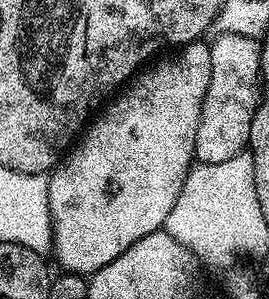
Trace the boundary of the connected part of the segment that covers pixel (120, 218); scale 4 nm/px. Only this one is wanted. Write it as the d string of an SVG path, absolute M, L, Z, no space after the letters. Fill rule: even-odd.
M197 39L192 44L182 45L180 52L183 53L176 60L152 63L147 76L136 75L86 125L85 131L78 137L79 145L76 148L74 145L62 163L50 173L47 189L51 211L51 242L53 256L59 259L63 267L60 269L64 273L100 272L109 266L109 262L113 262L113 258L125 254L133 242L145 238L148 231L160 231L165 218L169 218L169 210L173 210L173 202L177 202L177 194L181 194L187 171L195 160L197 122L201 118L205 90L209 90L211 50L203 43L202 39Z

